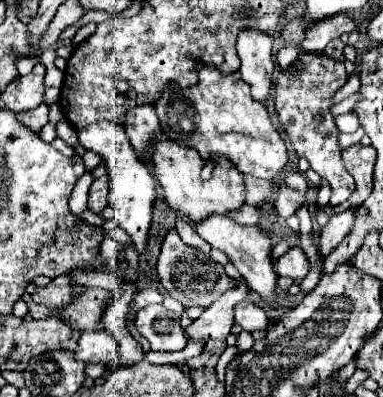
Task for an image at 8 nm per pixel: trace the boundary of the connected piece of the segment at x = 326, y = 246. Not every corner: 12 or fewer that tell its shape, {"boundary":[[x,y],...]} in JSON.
{"boundary":[[356,210],[334,214],[322,228],[320,254],[328,256],[352,230]]}

